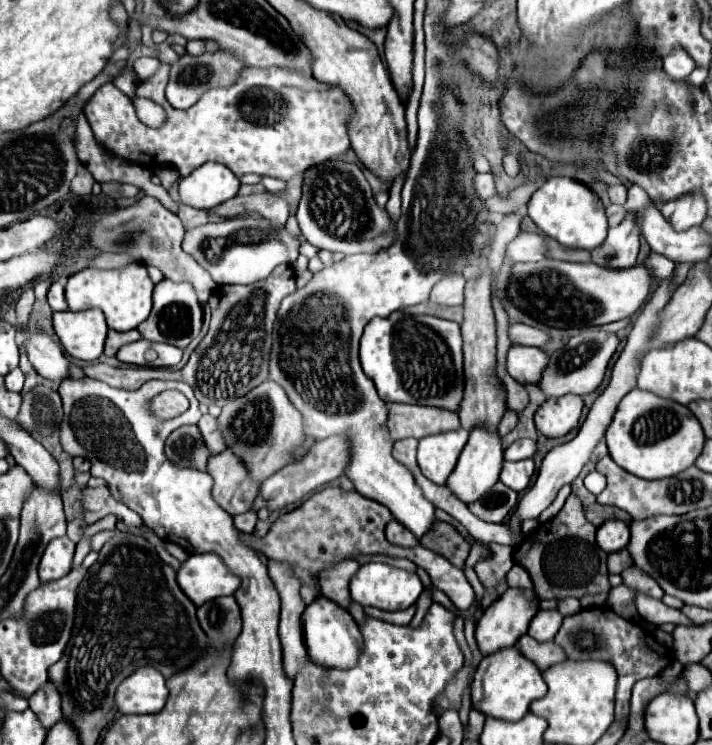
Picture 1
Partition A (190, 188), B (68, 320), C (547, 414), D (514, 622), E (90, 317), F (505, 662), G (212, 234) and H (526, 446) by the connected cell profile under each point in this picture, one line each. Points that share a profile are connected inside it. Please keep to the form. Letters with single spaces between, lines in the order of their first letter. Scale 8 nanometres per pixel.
A
B E
C
D
F
G
H

